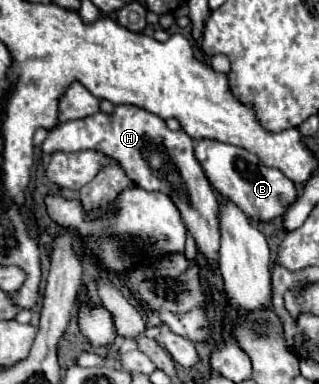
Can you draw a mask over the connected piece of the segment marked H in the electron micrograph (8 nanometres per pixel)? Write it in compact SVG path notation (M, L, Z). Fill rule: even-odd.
M117 105L113 115L105 115L105 113L97 113L93 117L83 117L83 119L73 119L63 123L57 129L51 129L45 143L41 145L41 149L45 149L45 153L55 153L55 151L81 151L81 149L97 149L103 151L105 155L113 157L119 161L119 165L123 167L123 171L127 173L127 177L137 183L139 187L147 189L147 191L161 191L165 195L169 195L173 199L173 203L177 205L177 209L181 211L183 223L187 227L187 231L191 233L191 237L195 239L197 245L197 253L201 255L201 261L205 263L205 267L209 271L213 271L217 267L217 247L221 241L221 227L217 227L217 207L219 207L219 199L213 191L213 187L209 185L199 161L193 155L193 139L185 133L185 131L171 131L165 127L165 121L141 107L135 105Z

